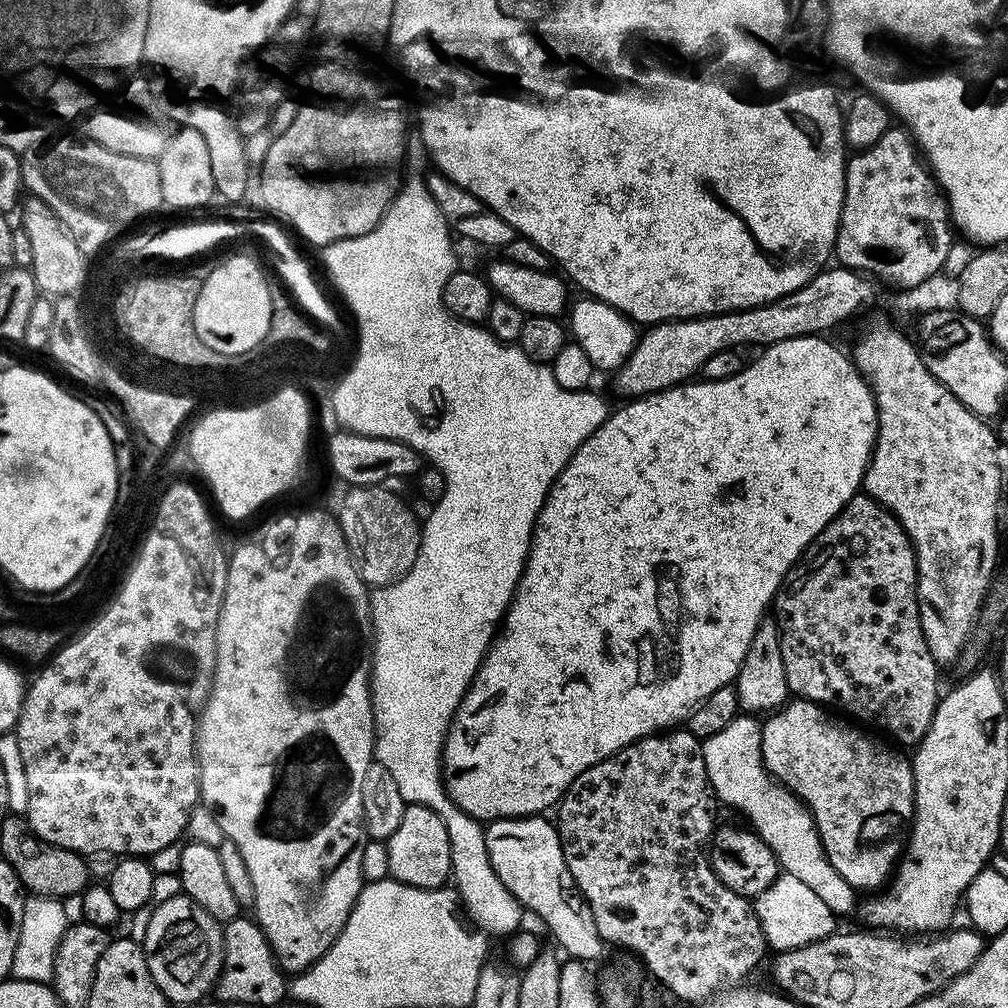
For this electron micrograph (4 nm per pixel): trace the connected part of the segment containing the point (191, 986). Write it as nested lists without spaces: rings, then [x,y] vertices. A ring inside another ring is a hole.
[[[177,894],[164,900],[156,909],[144,928],[142,947],[146,966],[162,994],[173,1005],[192,1004],[211,993],[220,976],[224,961],[224,930],[221,921],[216,920],[198,902],[188,896]]]

